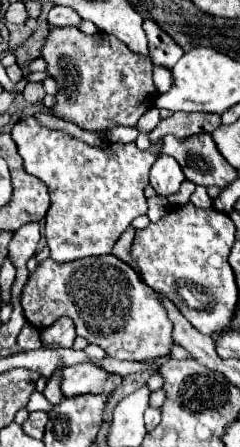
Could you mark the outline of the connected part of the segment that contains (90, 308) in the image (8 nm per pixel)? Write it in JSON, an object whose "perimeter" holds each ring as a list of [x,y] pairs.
{"perimeter":[[[115,255],[77,259],[75,263],[53,263],[45,259],[23,287],[23,311],[29,323],[49,327],[67,315],[75,319],[77,335],[105,349],[109,357],[125,361],[147,361],[167,355],[173,347],[173,323],[159,293],[143,283],[141,275]]]}

